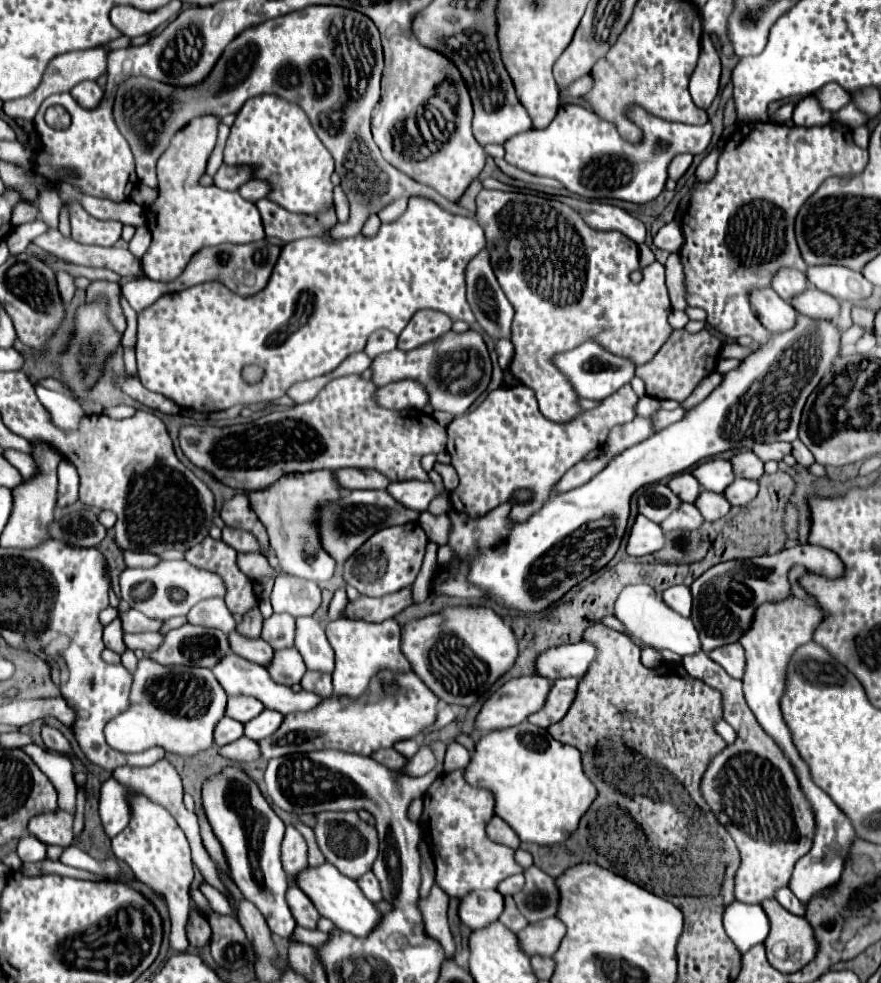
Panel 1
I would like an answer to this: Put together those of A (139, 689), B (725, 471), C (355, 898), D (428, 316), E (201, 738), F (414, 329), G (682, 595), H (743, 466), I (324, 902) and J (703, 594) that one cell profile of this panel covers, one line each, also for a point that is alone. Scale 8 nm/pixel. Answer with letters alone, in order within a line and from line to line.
A E
B
C I
D F
G
H
J

